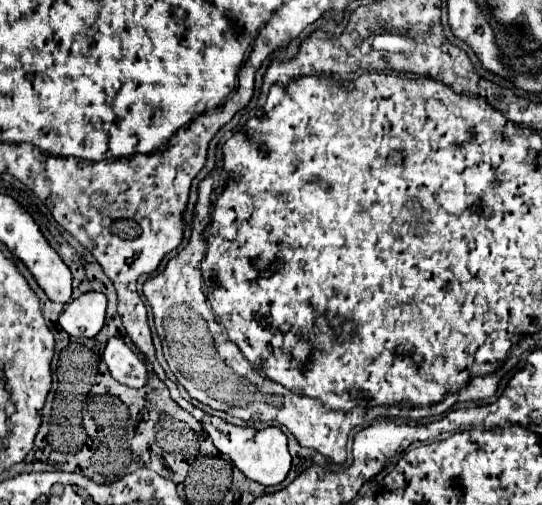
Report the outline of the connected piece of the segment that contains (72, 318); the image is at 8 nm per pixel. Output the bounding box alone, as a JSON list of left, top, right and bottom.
[60,292,106,338]

